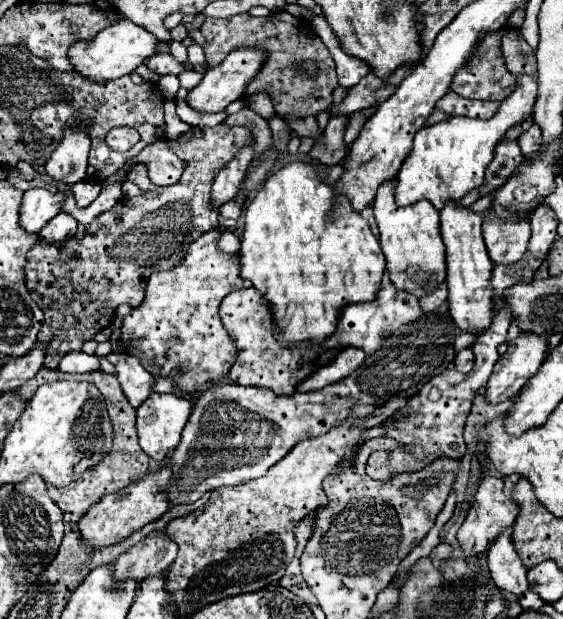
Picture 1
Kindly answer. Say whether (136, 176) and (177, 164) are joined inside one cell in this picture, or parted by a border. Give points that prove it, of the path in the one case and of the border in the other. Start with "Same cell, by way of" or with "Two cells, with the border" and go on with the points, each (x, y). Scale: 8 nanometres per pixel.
Two cells, with the border (126, 178), (132, 168), (135, 168), (138, 164), (145, 164), (149, 172), (149, 178), (151, 178), (155, 187)

